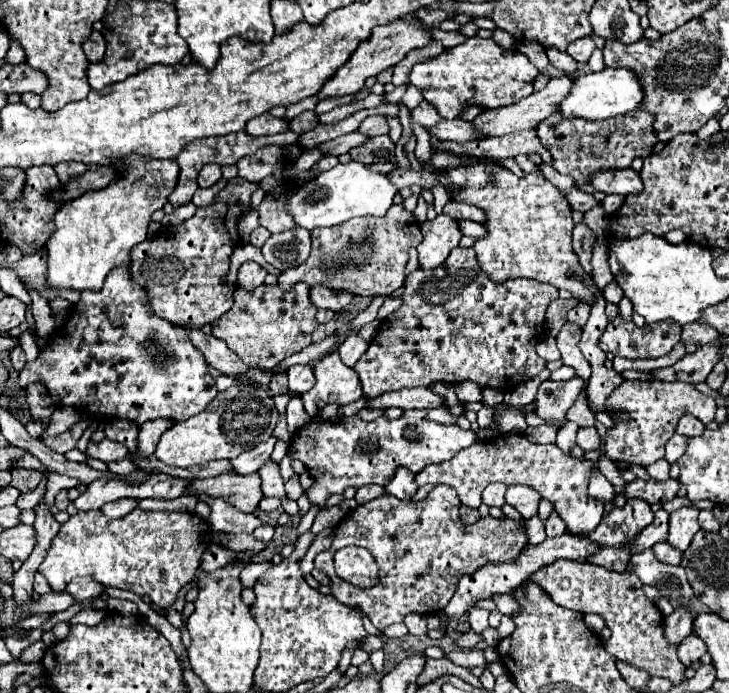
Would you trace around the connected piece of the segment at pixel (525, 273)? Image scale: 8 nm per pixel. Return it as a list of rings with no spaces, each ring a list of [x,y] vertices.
[[[488,162],[488,164],[474,164],[446,170],[448,178],[454,180],[454,186],[464,186],[460,192],[454,194],[456,202],[466,202],[482,208],[488,214],[488,238],[480,238],[474,244],[478,254],[478,264],[494,282],[504,282],[508,278],[532,278],[538,282],[548,282],[558,290],[570,290],[578,300],[592,304],[592,296],[596,292],[594,280],[582,270],[578,264],[578,256],[572,250],[572,210],[568,200],[554,188],[542,174],[526,174],[526,178],[516,178],[510,170],[502,164]]]

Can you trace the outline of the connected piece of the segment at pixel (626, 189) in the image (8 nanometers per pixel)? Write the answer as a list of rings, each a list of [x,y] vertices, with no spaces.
[[[624,168],[624,170],[606,170],[598,172],[590,178],[590,184],[594,190],[606,192],[606,194],[638,194],[642,190],[642,180],[636,170]]]

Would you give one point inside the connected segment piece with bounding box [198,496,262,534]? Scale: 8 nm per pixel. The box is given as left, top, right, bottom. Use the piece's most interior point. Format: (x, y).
(224, 517)

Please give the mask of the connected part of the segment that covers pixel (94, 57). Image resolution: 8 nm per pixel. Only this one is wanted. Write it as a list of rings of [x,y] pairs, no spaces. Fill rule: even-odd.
[[[92,32],[90,38],[82,44],[82,50],[84,50],[84,54],[86,54],[86,58],[88,58],[90,62],[98,62],[98,60],[102,60],[102,56],[104,56],[106,40],[102,38],[100,32]]]

